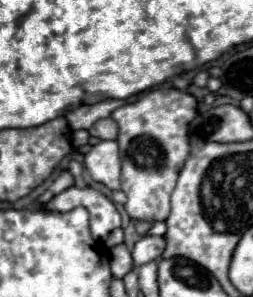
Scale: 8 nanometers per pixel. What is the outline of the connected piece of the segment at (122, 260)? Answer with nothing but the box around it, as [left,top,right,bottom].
[112,244,134,278]

